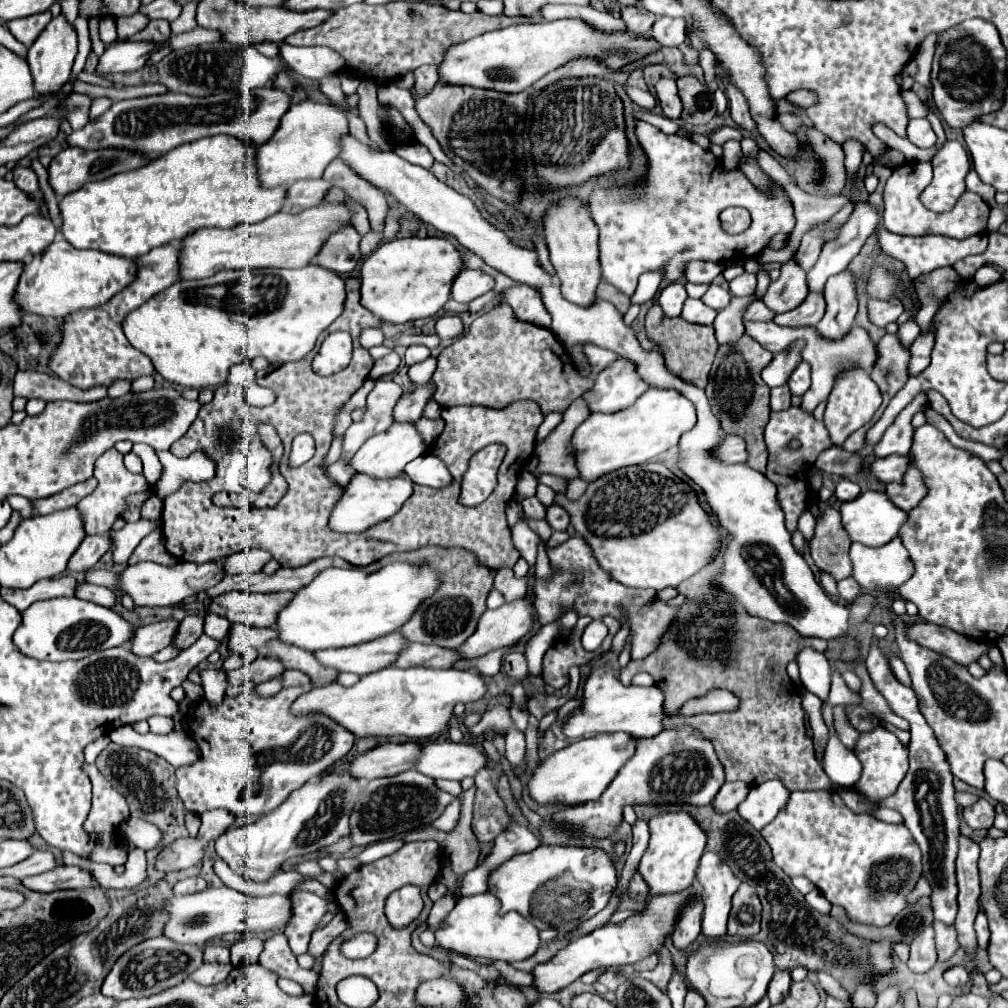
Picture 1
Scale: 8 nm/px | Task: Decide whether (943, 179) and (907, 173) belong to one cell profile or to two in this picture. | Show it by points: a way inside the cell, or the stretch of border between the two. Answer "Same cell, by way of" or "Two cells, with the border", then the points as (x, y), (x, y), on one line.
Two cells, with the border (931, 162), (933, 166), (931, 184), (928, 184), (922, 194), (920, 194), (920, 200), (928, 210), (937, 213), (952, 210), (960, 196), (967, 189)

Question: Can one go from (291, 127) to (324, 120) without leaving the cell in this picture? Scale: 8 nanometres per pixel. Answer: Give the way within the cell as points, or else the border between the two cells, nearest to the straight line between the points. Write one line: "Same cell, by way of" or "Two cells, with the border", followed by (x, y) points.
Same cell, by way of (312, 120)

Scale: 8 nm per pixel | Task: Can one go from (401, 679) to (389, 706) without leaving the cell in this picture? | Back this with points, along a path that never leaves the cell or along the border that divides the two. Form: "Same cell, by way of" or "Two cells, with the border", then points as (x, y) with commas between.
Same cell, by way of (398, 692)

